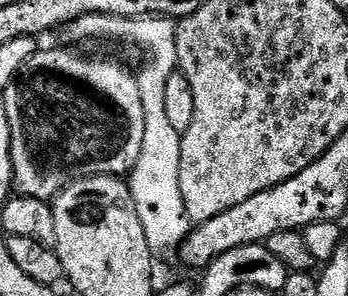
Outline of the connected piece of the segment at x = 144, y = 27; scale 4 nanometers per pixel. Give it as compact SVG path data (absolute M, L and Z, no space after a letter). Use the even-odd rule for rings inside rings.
M82 16L68 26L68 32L80 39L89 36L99 36L102 40L123 40L126 44L135 44L146 55L142 69L137 69L136 75L140 86L140 102L144 105L144 146L140 146L140 158L136 166L128 173L130 198L140 214L140 226L144 226L144 238L148 238L151 253L166 252L169 248L177 249L186 241L191 230L190 219L184 210L184 194L180 194L180 146L182 133L171 126L166 113L165 101L168 99L168 78L179 71L178 55L176 54L177 23L168 16Z

